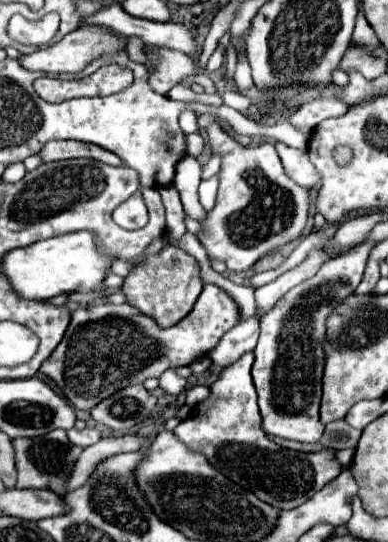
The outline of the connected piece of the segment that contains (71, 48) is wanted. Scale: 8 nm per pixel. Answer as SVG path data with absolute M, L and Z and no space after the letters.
M83 25L75 31L71 31L69 35L65 35L61 41L49 45L49 47L41 47L35 53L29 55L21 55L19 63L29 69L29 71L43 71L43 73L77 73L81 71L91 59L103 55L103 53L111 53L111 51L119 51L125 49L127 39L119 39L115 33L103 29L103 27L93 27L93 25Z

